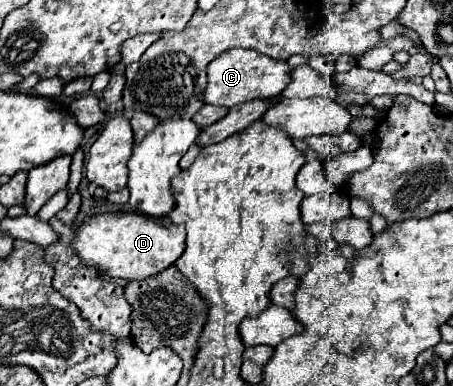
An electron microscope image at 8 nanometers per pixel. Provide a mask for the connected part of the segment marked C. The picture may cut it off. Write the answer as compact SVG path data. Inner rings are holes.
M250 49L224 51L222 57L216 57L208 65L208 87L204 91L204 101L210 105L234 107L256 97L276 97L288 85L290 71L292 67L286 61L272 61L270 57L264 57L262 53Z

